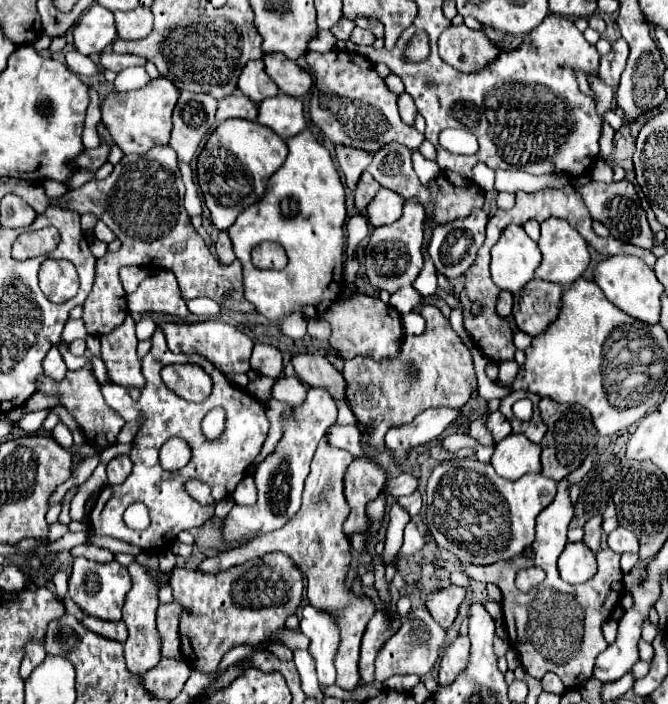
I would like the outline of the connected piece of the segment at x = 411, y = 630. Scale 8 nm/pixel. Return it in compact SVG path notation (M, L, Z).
M411 609L409 615L401 619L399 633L395 631L379 649L377 661L375 661L375 681L385 681L391 675L419 675L423 677L425 673L431 671L439 657L439 649L445 645L445 631L433 621L427 609Z

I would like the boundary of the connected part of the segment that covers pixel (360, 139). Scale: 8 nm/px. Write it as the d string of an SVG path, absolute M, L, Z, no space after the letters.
M331 49L327 53L307 53L315 87L311 97L311 121L325 133L331 143L347 143L365 151L377 151L385 143L405 143L409 149L419 149L425 141L423 133L407 127L397 111L397 95L385 85L385 79L375 71L373 63L359 53Z

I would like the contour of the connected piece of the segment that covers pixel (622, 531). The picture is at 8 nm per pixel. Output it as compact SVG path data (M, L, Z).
M617 527L615 531L611 531L609 537L607 537L607 545L609 545L609 549L613 549L619 555L623 555L623 553L637 553L639 551L637 537L625 527Z

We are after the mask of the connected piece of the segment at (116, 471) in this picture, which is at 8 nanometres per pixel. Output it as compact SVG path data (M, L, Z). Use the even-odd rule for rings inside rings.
M121 455L121 457L113 459L113 461L109 461L107 463L109 485L121 485L129 477L131 469L133 469L133 463L131 463L131 459L127 455Z

